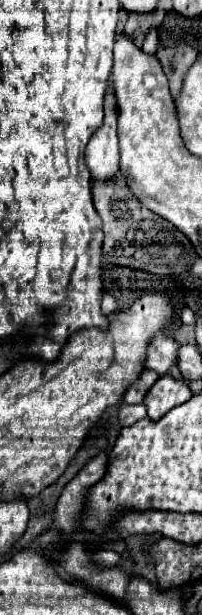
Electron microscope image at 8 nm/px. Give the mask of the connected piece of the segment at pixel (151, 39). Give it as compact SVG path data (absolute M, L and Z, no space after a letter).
M152 28L145 36L142 49L145 53L155 54L158 48L158 29Z

